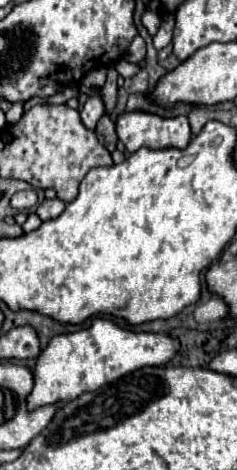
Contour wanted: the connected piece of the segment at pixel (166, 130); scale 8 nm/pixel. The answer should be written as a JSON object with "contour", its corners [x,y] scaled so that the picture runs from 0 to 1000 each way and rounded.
{"contour":[[[527,238],[494,251],[494,289],[561,328],[586,315],[755,315],[772,319],[806,302],[806,272],[781,247],[679,251],[612,238]]]}

